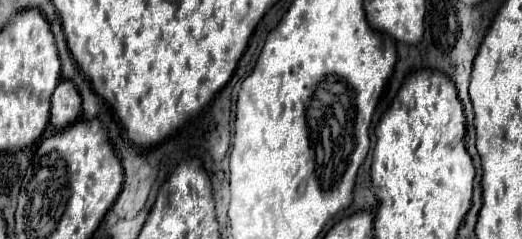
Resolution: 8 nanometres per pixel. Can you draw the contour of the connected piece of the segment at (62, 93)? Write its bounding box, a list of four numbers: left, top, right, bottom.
[51,81,81,129]

